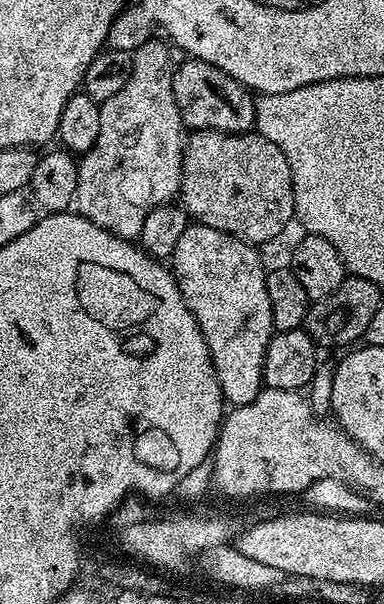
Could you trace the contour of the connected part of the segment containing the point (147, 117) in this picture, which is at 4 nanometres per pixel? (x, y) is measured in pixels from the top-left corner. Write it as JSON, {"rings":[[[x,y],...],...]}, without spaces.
{"rings":[[[146,39],[138,49],[133,50],[133,70],[127,83],[123,83],[123,88],[111,95],[111,99],[100,102],[99,139],[95,139],[93,146],[80,154],[77,161],[76,212],[91,223],[111,231],[116,237],[140,238],[143,219],[147,219],[155,207],[170,204],[181,191],[183,126],[173,94],[175,60],[169,54],[170,46],[161,41]]]}

